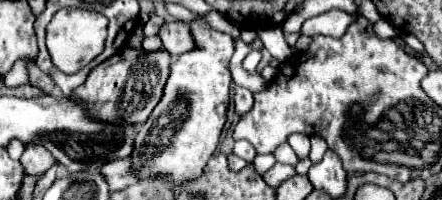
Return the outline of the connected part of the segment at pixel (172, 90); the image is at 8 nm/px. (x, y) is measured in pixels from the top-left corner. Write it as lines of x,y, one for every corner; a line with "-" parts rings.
201,20
191,22
191,32
197,42
197,50
183,54
171,66
171,76
161,102
135,136
131,158
139,178
165,174
173,184
195,180
217,150
229,106
229,60
235,50
235,40
231,34
217,32

